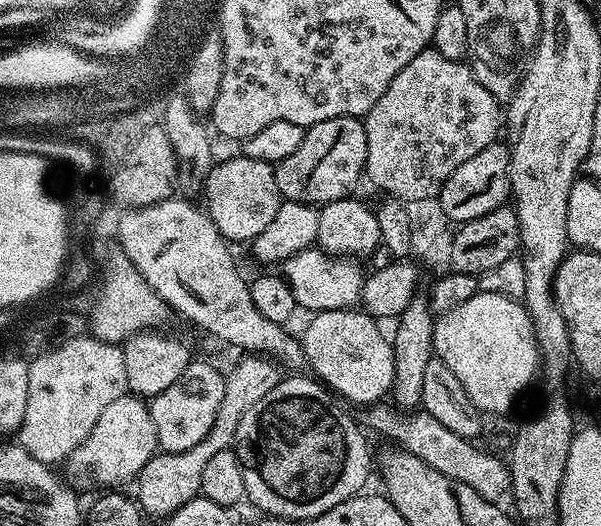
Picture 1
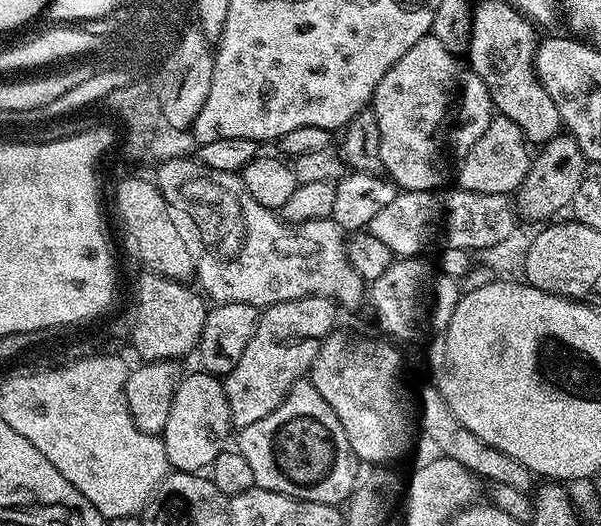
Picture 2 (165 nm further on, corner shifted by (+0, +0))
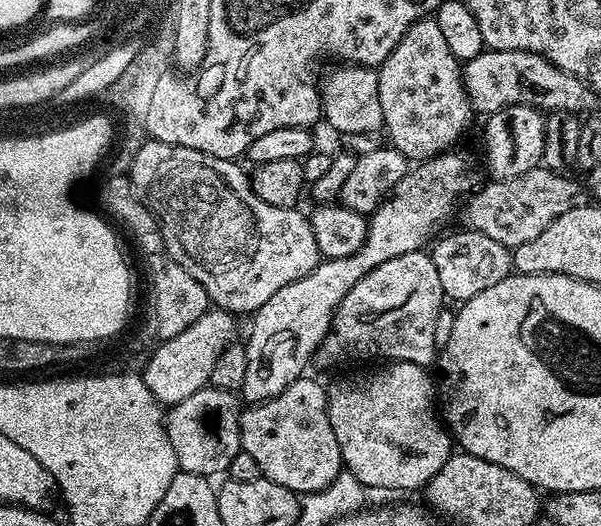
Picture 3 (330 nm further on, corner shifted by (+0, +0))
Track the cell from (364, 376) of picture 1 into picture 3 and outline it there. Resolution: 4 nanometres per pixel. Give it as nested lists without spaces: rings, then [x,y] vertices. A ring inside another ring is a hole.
[[[394,360],[379,366],[369,372],[352,372],[327,385],[326,411],[334,438],[338,438],[340,459],[365,489],[423,489],[454,451],[453,437],[438,415],[433,377],[428,377],[425,365],[414,362]]]

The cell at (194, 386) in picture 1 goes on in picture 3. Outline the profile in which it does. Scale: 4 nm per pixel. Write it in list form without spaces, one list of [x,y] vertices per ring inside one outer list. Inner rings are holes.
[[[205,386],[190,398],[171,405],[166,412],[166,427],[170,446],[174,446],[176,463],[183,471],[193,472],[199,476],[216,478],[216,475],[227,473],[234,454],[240,447],[240,413],[236,408],[237,397],[224,388]]]

